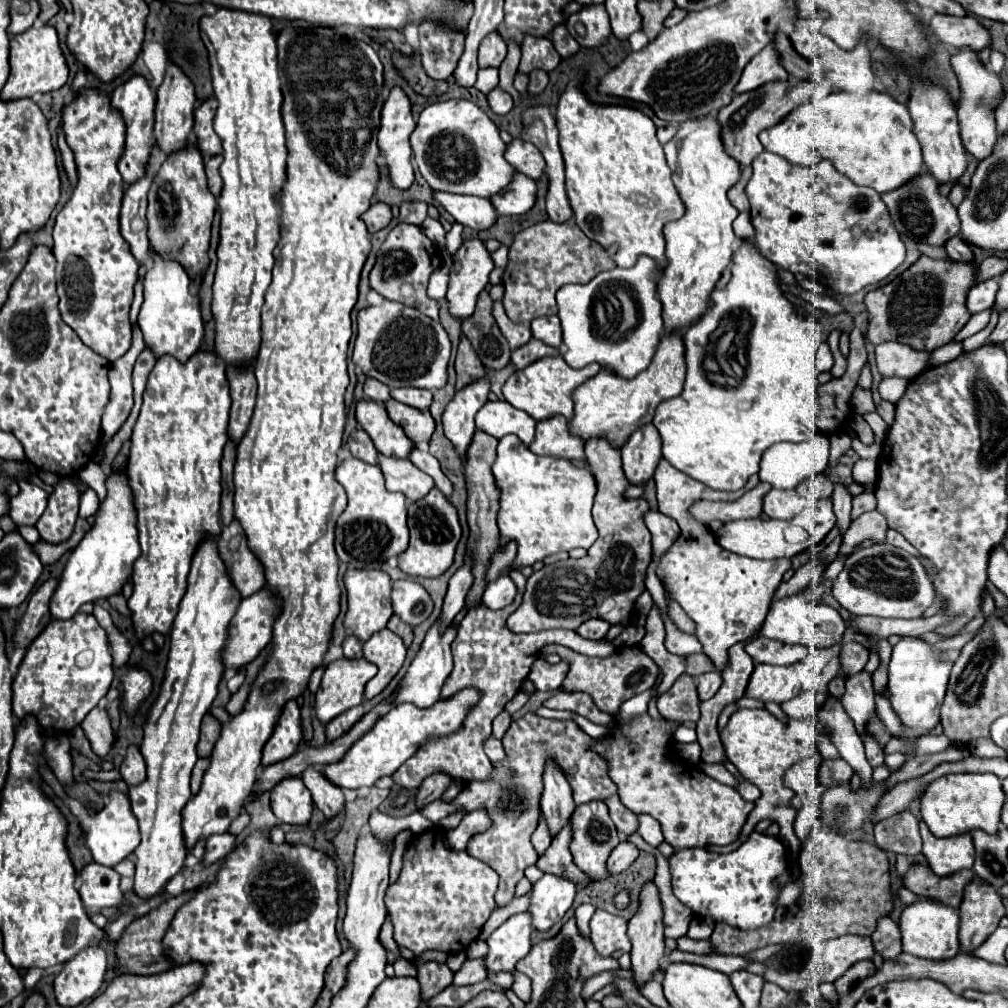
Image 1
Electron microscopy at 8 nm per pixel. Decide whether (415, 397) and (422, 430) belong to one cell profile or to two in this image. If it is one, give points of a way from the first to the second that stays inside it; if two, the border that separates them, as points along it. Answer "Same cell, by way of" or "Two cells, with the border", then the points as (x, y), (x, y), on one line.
Two cells, with the border (391, 399), (394, 399), (398, 402), (402, 402), (402, 404), (407, 404), (408, 406), (413, 406), (414, 408), (420, 410), (429, 409)

